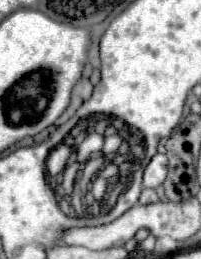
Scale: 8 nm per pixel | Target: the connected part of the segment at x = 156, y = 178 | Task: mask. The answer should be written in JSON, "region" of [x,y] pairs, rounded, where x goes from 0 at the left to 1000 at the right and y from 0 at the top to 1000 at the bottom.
{"region":[[[791,587],[751,610],[751,625],[721,649],[711,718],[721,726],[781,726],[791,710],[821,703],[821,687],[831,687],[831,610],[821,610],[821,595]]]}

